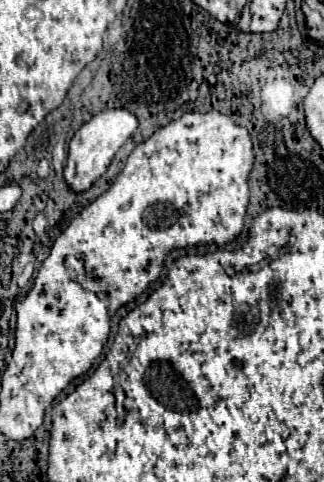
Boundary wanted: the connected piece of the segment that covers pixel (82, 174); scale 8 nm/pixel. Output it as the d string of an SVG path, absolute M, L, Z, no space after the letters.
M108 109L108 111L94 115L88 123L84 123L74 133L74 137L70 139L70 145L68 145L68 161L64 167L66 185L74 193L90 189L90 185L108 169L114 153L126 143L126 139L132 137L136 127L138 127L136 117L132 117L132 113L128 113L126 109Z

